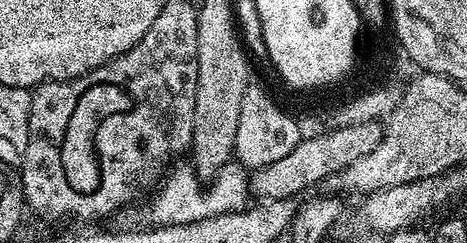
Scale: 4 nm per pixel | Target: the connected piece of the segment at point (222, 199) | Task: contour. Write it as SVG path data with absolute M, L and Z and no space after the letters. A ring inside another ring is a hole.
M236 161L225 164L209 184L205 184L197 176L196 171L185 165L173 173L171 171L160 187L145 209L145 215L150 222L148 224L153 227L198 223L219 214L241 211L248 206L251 197L251 179L248 170Z

